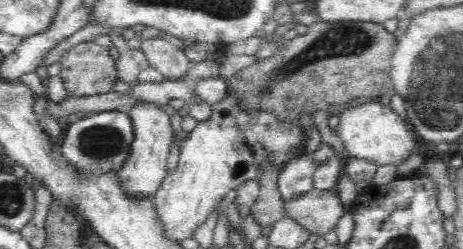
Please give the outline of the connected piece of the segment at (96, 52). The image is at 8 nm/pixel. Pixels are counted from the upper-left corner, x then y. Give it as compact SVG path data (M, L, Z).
M95 41L78 43L59 56L59 76L67 97L86 97L102 95L111 91L117 82L116 60L109 55L109 47L99 45Z

